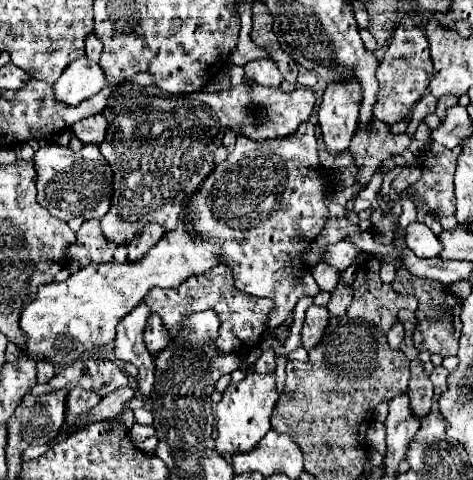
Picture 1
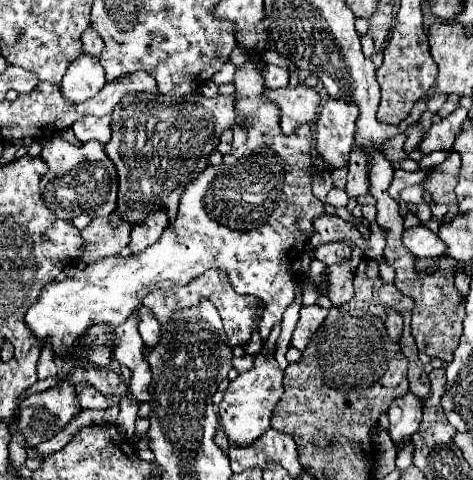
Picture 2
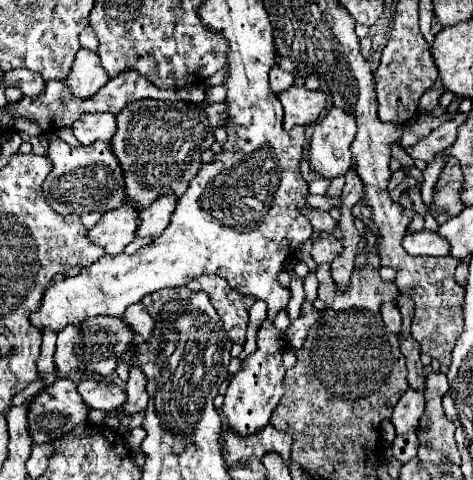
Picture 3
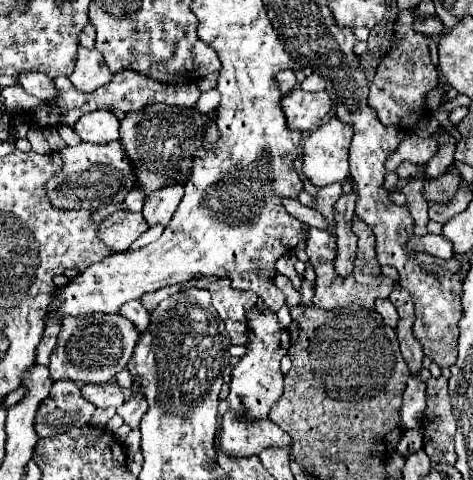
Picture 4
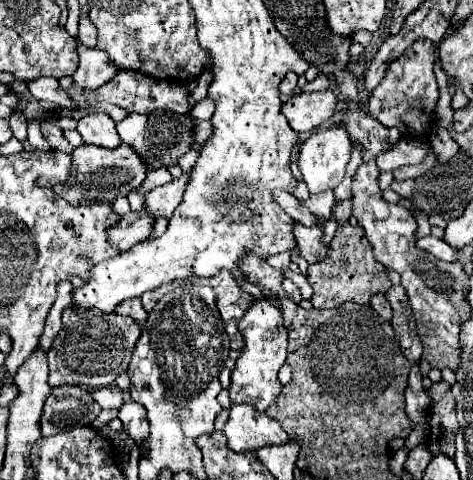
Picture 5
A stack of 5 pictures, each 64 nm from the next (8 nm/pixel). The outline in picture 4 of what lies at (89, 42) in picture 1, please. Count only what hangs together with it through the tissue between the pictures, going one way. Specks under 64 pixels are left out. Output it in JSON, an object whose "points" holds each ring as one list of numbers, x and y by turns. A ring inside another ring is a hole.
{"points":[[87,24,86,28,80,34,80,46,92,50,95,48,96,43,96,30,92,24]]}

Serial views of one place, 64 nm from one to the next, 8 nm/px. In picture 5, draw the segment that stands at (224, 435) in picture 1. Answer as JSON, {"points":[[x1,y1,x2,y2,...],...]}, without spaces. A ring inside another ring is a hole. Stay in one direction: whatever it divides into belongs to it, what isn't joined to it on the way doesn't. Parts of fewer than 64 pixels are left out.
{"points":[[258,298,244,318,240,320,240,330,246,346,242,348,240,358,236,360,236,368,232,370,230,384,230,402,232,404,252,404,258,412,266,412,270,404,282,392,282,384,278,382,278,370,286,362,286,346,288,346,288,330,284,328,280,310,270,304,266,298]]}

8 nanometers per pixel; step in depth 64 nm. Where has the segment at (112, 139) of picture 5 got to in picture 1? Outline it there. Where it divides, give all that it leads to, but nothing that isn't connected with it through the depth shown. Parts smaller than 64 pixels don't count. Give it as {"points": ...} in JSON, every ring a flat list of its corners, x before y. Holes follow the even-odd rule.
{"points":[[96,114,96,116,90,116,90,118,84,118,84,120,76,122,72,126,72,132,84,144,100,144,106,136,106,128,108,128,106,118,102,114]]}

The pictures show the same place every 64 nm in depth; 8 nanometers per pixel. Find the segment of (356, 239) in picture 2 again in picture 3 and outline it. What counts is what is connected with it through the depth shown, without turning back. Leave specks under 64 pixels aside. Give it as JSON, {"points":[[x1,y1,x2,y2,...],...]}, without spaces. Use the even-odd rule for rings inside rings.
{"points":[[304,210,302,212,308,220,312,220,312,228,314,228,314,234,312,234,312,242,322,234,322,232,326,232,326,234,334,234,336,230,338,230,338,224,336,224,336,220,334,218,330,218,330,214,328,212,320,212,320,210]]}

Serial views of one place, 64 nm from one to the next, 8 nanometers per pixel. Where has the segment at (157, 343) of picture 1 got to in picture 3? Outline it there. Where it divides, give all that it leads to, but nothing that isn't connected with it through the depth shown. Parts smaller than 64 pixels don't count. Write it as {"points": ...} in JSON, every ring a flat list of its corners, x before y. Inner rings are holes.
{"points":[[132,304,126,312,124,312,124,320,132,326,132,330,136,334,142,336,142,340,148,340,148,336,152,336,152,328,154,328,154,318,148,314,148,310,144,308,144,304]]}

